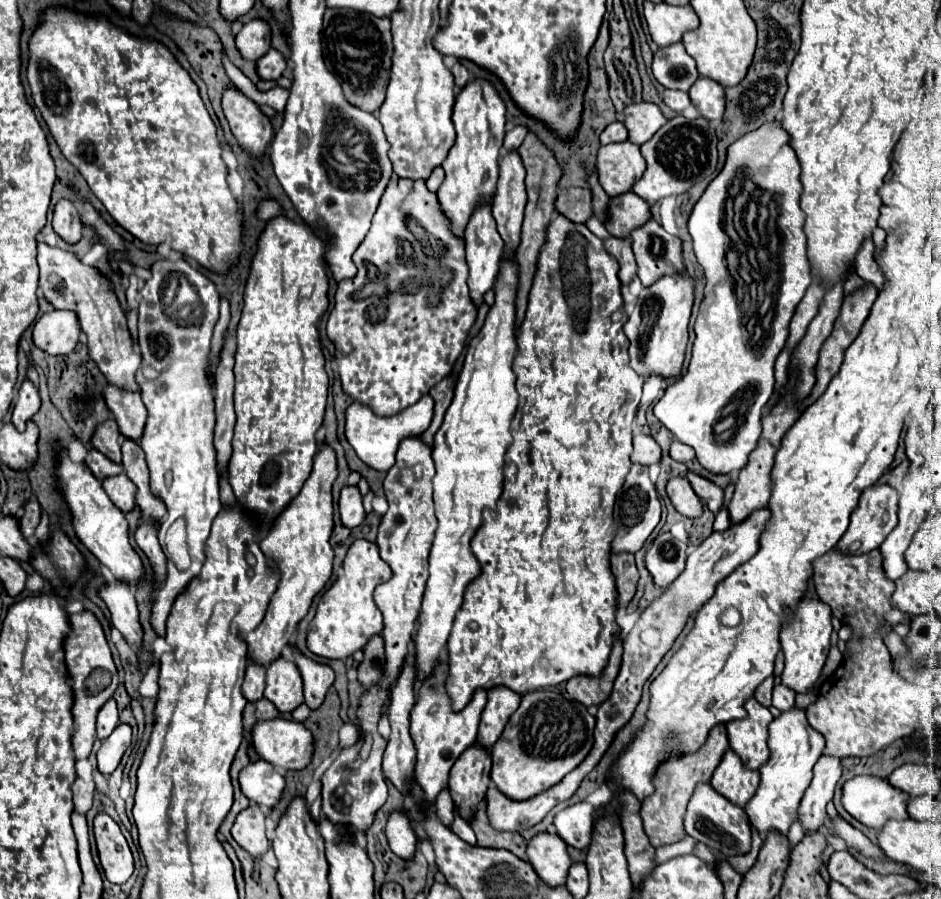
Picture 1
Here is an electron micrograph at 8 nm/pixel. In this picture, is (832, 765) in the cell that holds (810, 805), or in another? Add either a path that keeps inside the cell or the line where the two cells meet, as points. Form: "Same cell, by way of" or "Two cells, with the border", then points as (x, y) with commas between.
Same cell, by way of (809, 799), (825, 793)

